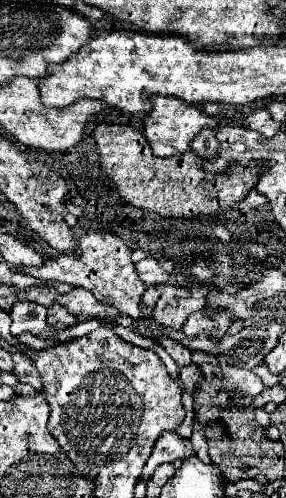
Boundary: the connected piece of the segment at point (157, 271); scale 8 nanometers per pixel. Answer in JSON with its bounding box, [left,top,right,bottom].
[137,256,169,286]

